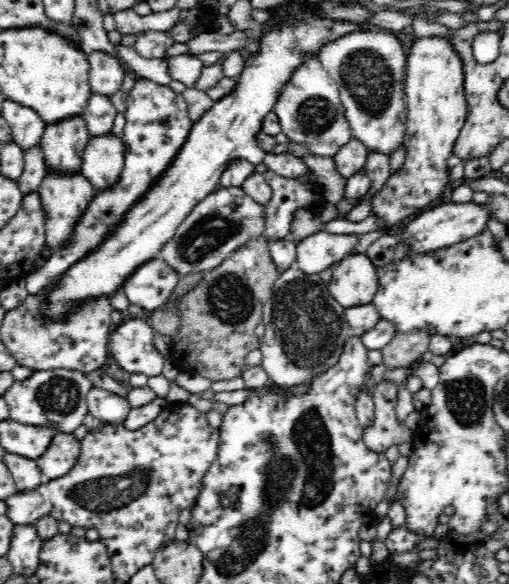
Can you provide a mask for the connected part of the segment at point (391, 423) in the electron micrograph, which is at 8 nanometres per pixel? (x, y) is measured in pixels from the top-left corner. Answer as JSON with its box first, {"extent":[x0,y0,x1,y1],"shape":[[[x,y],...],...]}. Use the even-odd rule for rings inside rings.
{"extent":[363,383,413,454],"shape":[[[377,383],[372,398],[375,410],[375,421],[371,427],[363,429],[363,440],[371,450],[381,454],[389,447],[399,443],[413,441],[413,432],[397,418],[395,408],[397,407],[396,383]]]}

